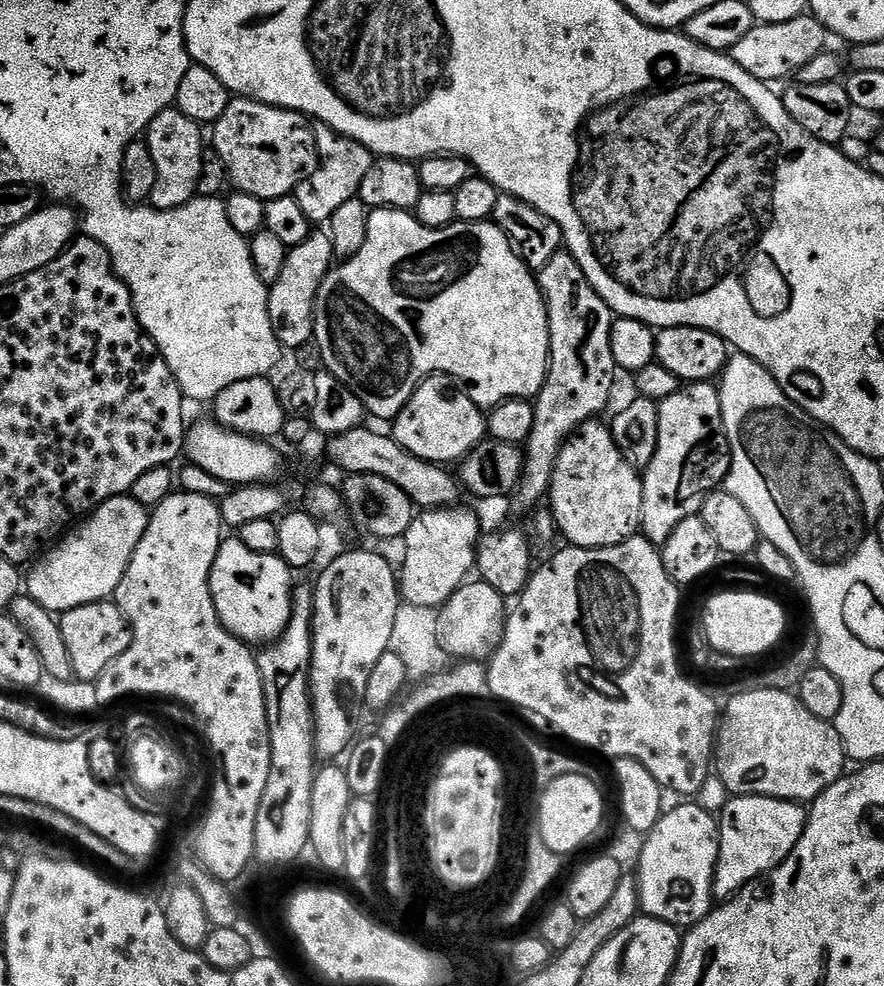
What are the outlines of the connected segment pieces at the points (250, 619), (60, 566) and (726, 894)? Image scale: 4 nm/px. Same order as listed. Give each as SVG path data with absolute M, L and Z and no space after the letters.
M239 538L223 541L210 570L210 594L222 627L249 646L267 646L286 630L292 613L293 569L281 556L254 554Z
M131 494L102 502L51 551L31 565L32 573L26 576L27 595L53 614L108 600L115 593L118 582L122 582L134 550L146 534L149 515L149 509L141 506Z
M732 796L718 813L720 853L712 891L717 897L731 898L740 889L773 872L798 846L808 813L797 801L769 796Z

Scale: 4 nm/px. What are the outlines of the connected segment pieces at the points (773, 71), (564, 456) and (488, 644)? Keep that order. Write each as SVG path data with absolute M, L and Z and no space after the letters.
M805 14L794 18L790 22L778 22L777 24L757 23L744 38L739 39L732 47L730 55L746 74L750 74L756 80L773 82L772 80L784 80L787 76L795 77L806 66L806 62L818 58L825 51L824 44L830 40L830 33L815 16Z
M599 419L583 424L571 438L564 443L558 454L558 462L552 475L550 493L550 515L557 533L565 536L573 548L609 548L626 542L641 531L640 519L644 505L644 482L641 473L631 468L622 458L618 446L612 437L612 429L607 423L600 424Z
M479 578L469 579L461 584L451 598L441 604L438 609L438 646L444 651L445 657L456 659L456 662L484 662L496 653L500 639L504 637L504 621L506 619L505 597L494 590L485 580Z

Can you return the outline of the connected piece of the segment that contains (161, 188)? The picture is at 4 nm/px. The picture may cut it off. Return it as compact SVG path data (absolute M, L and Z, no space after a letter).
M175 106L162 110L150 122L146 143L150 154L154 154L156 171L156 188L150 197L151 207L169 212L171 208L180 208L197 195L198 174L202 172L206 151L206 136L200 132L203 132L201 125L186 118L186 114L182 114Z

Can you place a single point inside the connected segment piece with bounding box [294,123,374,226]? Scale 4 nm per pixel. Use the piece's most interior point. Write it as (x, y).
(341, 164)

